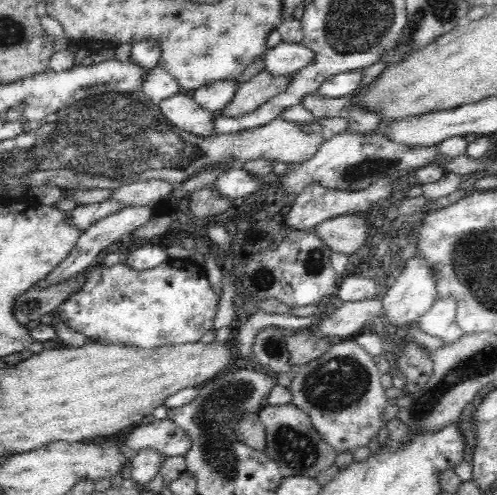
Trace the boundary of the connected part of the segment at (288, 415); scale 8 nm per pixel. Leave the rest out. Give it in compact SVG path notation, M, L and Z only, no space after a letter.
M292 404L267 405L259 413L259 418L264 424L267 435L265 454L276 463L278 471L284 478L290 476L315 478L320 472L335 466L337 455L334 453L334 449L328 447L328 444L316 433L316 430L310 425L308 416L299 408Z

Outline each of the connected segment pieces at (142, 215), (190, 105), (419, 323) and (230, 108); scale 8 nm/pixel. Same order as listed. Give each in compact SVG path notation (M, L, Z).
M153 206L122 208L110 216L100 219L94 226L90 226L86 232L80 234L75 247L70 252L70 256L62 260L62 262L60 262L60 264L58 264L58 266L44 278L44 280L40 280L36 285L42 288L49 287L50 285L57 285L58 283L81 273L86 267L95 264L94 259L100 250L107 248L114 241L120 241L121 238L126 239L128 234L133 230L136 230L136 228L150 220L152 217L152 207Z
M178 93L157 103L162 116L178 130L186 131L202 138L214 135L214 114L196 104L194 99Z
M453 300L435 301L430 308L415 320L415 326L428 336L434 336L443 345L454 344L465 332L458 326L456 303Z
M262 71L256 73L249 81L240 83L233 92L229 103L222 107L218 114L228 118L242 118L268 100L280 94L288 86L291 76L272 76Z

